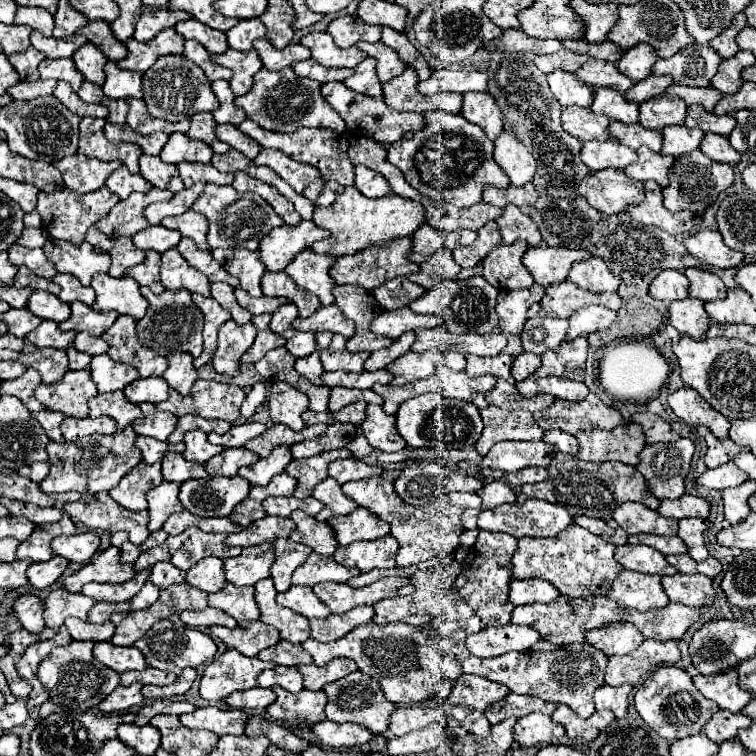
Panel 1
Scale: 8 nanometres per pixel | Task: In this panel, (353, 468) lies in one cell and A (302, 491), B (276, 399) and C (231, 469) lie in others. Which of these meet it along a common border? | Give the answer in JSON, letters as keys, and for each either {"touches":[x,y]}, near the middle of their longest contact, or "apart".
{"A":{"touches":[335,460]},"B":"apart","C":"apart"}

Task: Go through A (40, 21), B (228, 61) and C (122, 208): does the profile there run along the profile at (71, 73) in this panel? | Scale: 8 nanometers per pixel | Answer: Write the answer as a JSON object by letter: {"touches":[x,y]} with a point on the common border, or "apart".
{"A":"apart","B":"apart","C":"apart"}

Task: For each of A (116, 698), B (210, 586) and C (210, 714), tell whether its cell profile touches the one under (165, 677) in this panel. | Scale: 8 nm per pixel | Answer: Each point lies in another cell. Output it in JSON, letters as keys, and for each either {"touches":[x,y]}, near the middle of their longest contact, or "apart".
{"A":{"touches":[131,684]},"B":"apart","C":"apart"}

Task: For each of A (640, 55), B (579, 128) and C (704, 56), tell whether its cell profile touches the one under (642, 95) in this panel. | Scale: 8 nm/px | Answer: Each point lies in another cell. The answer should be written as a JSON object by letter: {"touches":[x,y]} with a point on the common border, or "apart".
{"A":{"touches":[644,79]},"B":"apart","C":{"touches":[664,74]}}

